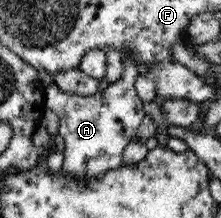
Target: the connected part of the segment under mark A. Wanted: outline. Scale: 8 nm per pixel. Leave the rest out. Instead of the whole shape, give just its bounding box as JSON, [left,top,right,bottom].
[45,61,145,178]

